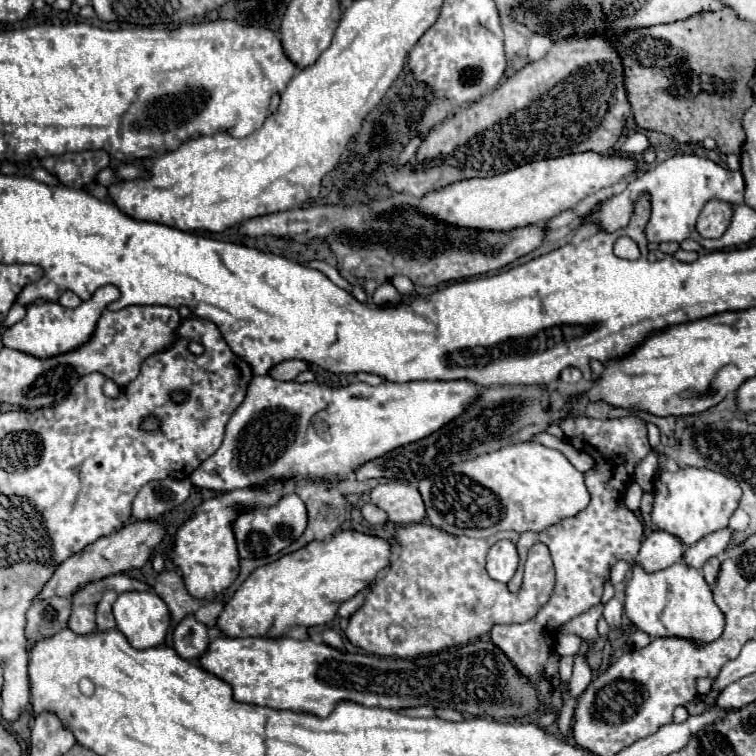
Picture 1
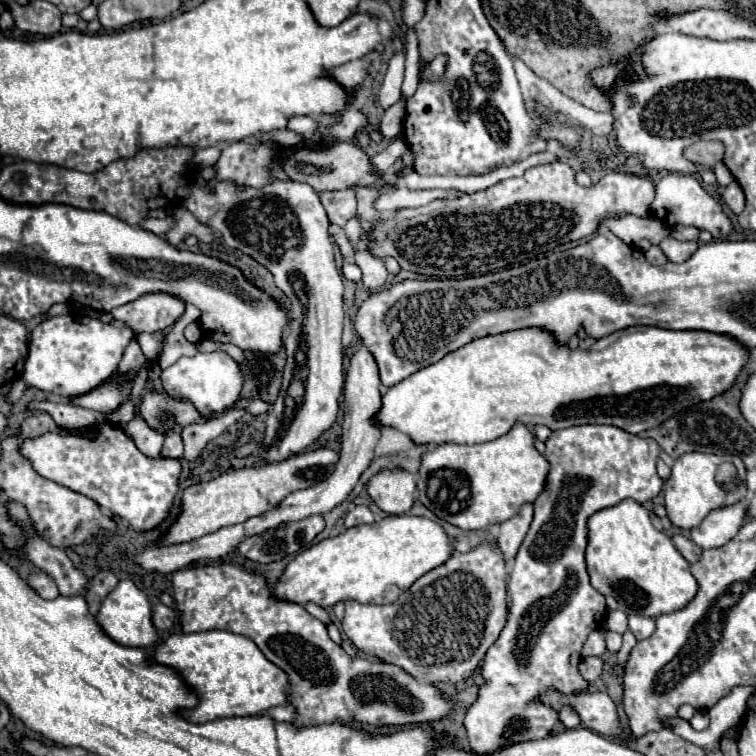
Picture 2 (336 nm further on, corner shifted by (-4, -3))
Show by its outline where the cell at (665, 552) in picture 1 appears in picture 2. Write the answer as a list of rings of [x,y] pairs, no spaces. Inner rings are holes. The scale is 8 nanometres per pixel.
[[[744,500],[726,508],[716,508],[704,518],[700,526],[696,526],[690,532],[690,538],[700,548],[718,548],[736,536],[746,518],[748,518],[748,504]]]

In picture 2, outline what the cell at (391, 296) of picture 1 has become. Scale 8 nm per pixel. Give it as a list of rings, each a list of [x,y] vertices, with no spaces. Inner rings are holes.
[[[370,250],[356,252],[356,264],[362,270],[362,282],[368,288],[382,288],[388,280],[388,270],[382,260],[378,260]]]

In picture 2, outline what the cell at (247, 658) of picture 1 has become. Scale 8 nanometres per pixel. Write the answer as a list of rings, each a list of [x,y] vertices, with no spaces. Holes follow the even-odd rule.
[[[224,630],[172,634],[162,644],[158,644],[150,660],[174,668],[186,688],[196,692],[198,706],[178,710],[182,718],[194,724],[232,716],[256,716],[270,706],[280,706],[288,702],[284,692],[288,688],[286,674],[276,664],[266,660],[258,646],[246,636]]]

